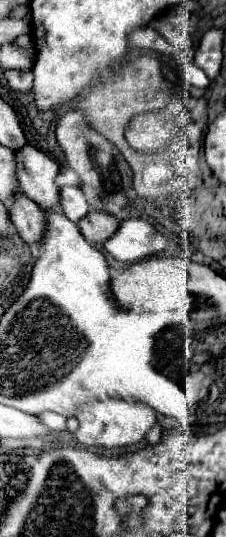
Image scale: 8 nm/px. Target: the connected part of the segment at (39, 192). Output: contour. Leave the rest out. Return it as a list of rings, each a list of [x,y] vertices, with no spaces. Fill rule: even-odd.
[[[24,146],[16,152],[16,164],[22,192],[42,210],[60,210],[60,188],[56,186],[60,166],[32,146]]]

